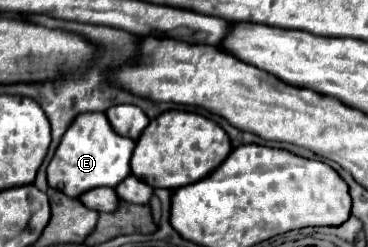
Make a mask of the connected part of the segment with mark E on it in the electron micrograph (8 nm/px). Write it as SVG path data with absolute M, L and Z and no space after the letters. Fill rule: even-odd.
M84 112L74 118L70 128L64 132L62 142L48 164L48 184L70 198L80 198L80 194L100 188L116 186L130 174L130 158L134 150L134 140L116 134L102 112Z

